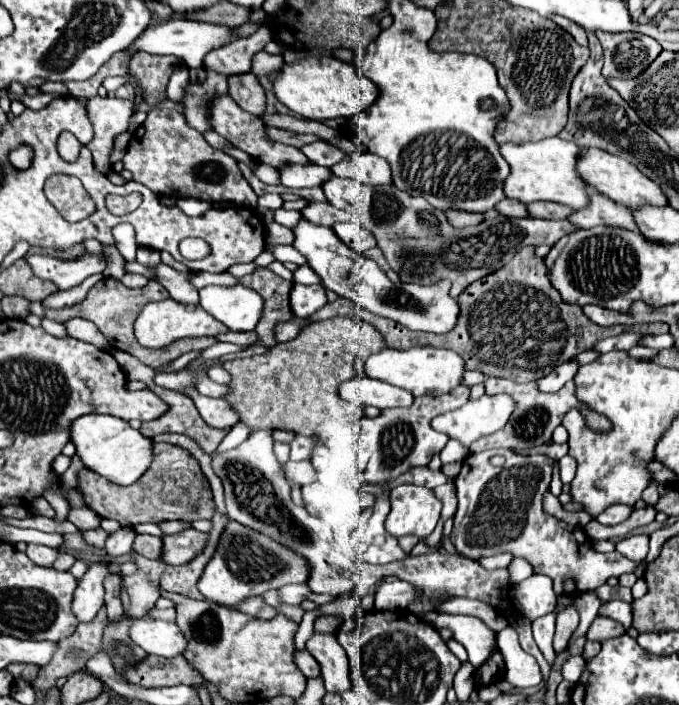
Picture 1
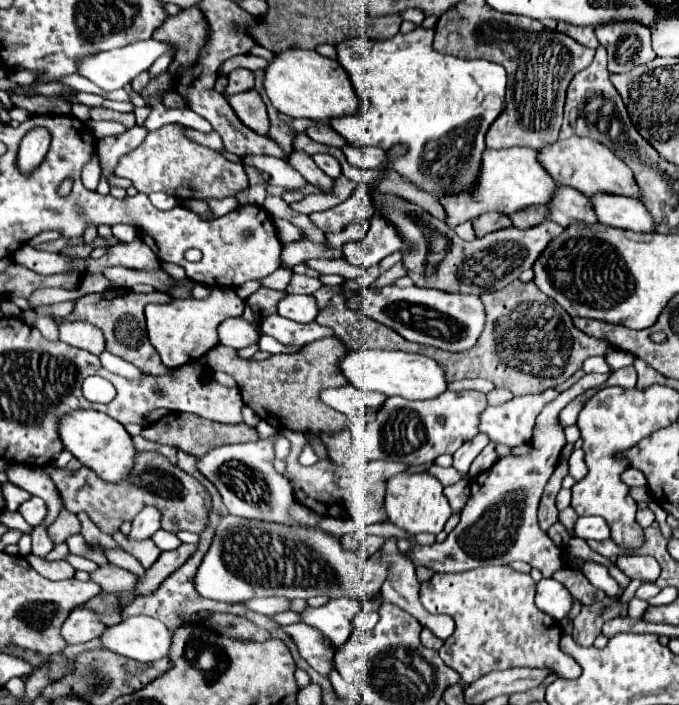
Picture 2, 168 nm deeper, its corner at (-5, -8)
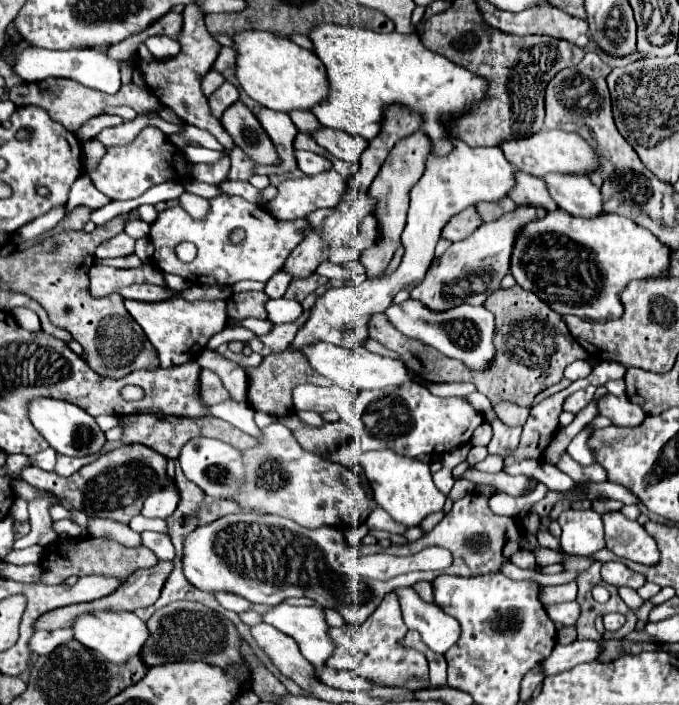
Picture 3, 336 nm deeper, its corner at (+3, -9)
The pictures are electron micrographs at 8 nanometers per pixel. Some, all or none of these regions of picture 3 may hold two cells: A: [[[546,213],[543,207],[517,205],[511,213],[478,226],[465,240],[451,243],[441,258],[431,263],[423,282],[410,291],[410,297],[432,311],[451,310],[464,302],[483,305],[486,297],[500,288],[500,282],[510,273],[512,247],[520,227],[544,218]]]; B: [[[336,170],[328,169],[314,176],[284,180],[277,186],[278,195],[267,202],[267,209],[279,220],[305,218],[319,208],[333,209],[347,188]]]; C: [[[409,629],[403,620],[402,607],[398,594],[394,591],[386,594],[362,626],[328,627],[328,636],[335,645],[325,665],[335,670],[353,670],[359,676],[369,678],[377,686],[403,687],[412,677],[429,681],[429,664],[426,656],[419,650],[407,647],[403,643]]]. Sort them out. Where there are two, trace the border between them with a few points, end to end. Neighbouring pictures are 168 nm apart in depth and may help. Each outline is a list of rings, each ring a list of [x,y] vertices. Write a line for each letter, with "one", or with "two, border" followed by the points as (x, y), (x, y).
A: one
B: one
C: one

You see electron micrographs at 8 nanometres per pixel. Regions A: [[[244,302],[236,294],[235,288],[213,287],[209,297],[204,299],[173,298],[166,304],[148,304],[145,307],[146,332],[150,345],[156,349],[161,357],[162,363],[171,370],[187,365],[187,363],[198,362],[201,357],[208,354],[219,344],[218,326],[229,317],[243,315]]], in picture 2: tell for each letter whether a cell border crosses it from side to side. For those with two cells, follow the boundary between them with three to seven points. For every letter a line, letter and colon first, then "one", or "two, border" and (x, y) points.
A: one

